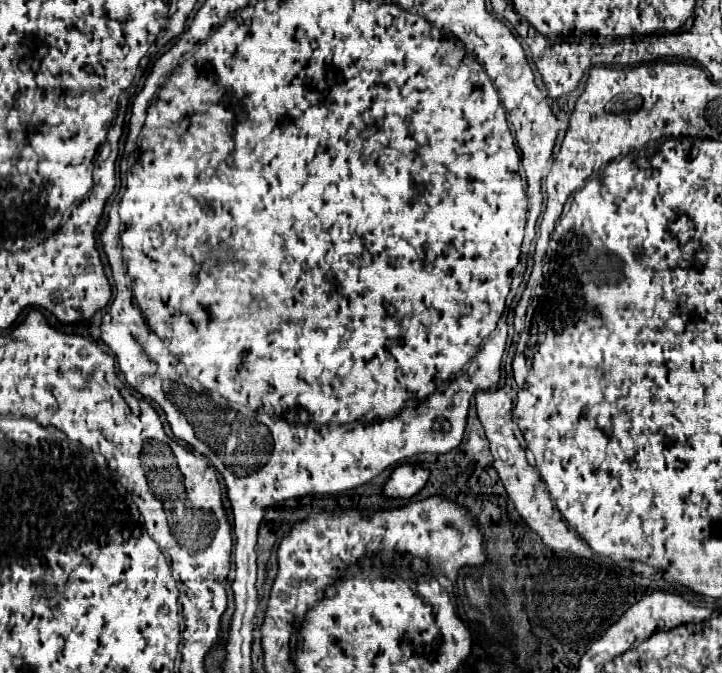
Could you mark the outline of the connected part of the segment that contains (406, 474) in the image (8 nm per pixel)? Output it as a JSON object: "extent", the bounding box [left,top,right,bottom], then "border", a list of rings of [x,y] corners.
{"extent":[383,464,429,498],"border":[[[401,464],[393,470],[383,492],[391,498],[411,498],[425,486],[427,478],[429,470],[421,468],[419,464]]]}

